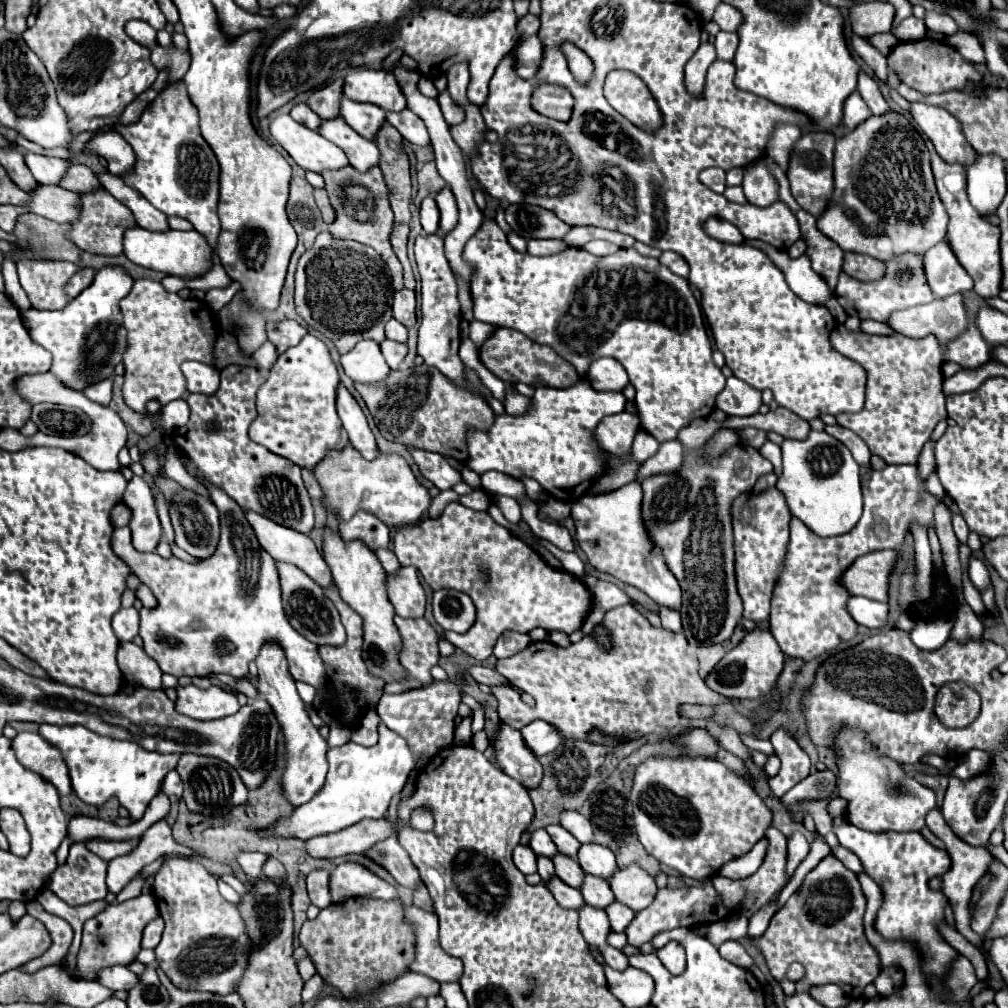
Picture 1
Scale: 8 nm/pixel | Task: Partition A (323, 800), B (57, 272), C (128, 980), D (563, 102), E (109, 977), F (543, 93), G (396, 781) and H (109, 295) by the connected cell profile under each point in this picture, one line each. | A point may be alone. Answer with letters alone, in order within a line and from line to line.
A G
B
C E
D F
H

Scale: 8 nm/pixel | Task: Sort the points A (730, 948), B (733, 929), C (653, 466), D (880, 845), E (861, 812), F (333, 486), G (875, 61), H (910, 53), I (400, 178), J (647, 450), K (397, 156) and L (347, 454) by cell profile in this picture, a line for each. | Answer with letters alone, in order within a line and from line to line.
A
B
C
D
E
F L
G
H
I K
J

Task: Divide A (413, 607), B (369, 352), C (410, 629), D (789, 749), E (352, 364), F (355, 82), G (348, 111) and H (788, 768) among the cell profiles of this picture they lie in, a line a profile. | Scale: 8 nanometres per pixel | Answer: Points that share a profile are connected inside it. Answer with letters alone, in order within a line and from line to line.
A
B E
C
D H
F
G

